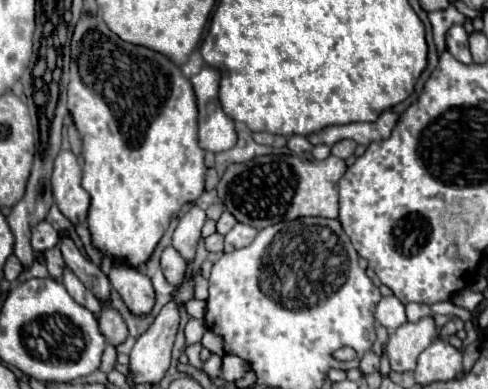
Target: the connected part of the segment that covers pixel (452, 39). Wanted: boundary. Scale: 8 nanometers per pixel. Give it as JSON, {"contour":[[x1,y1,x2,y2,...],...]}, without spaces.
{"contour":[[460,24,450,26,450,30,446,32,446,48,456,60,460,60,464,64,472,62,472,54,468,48,468,34,466,34,464,26,460,26]]}

